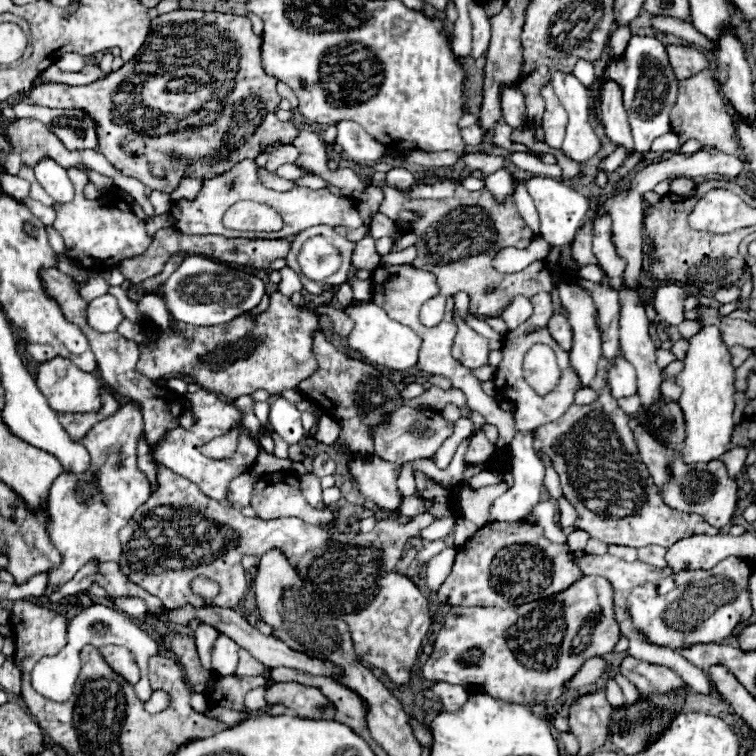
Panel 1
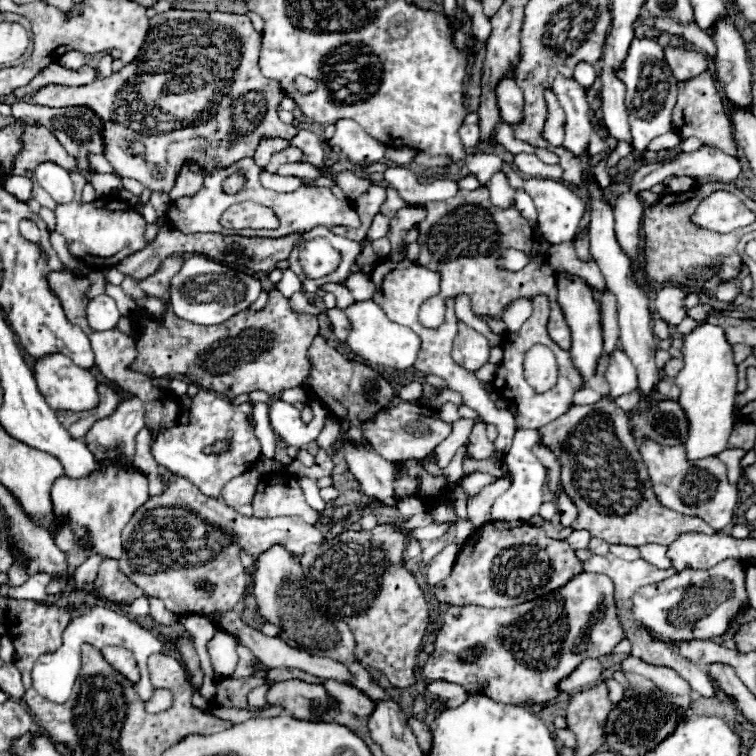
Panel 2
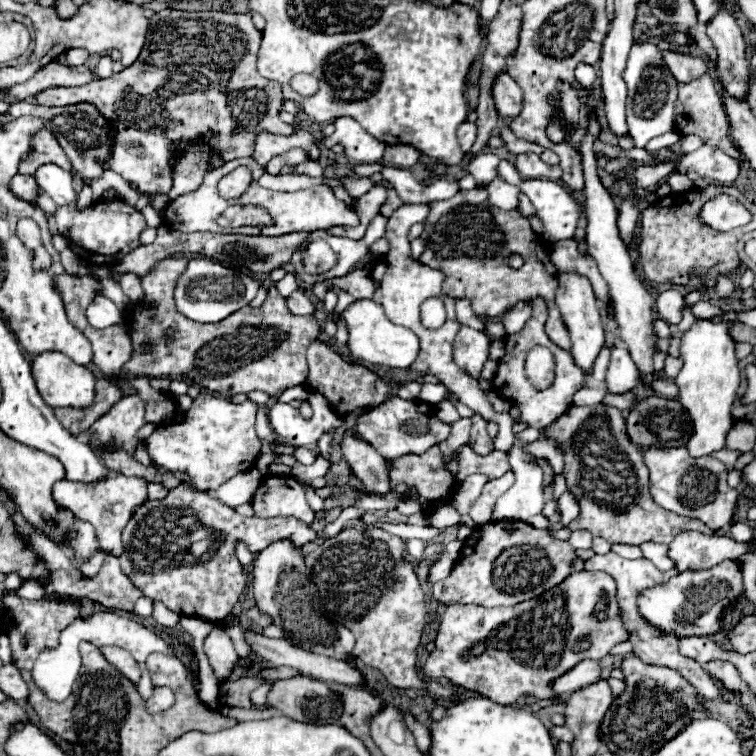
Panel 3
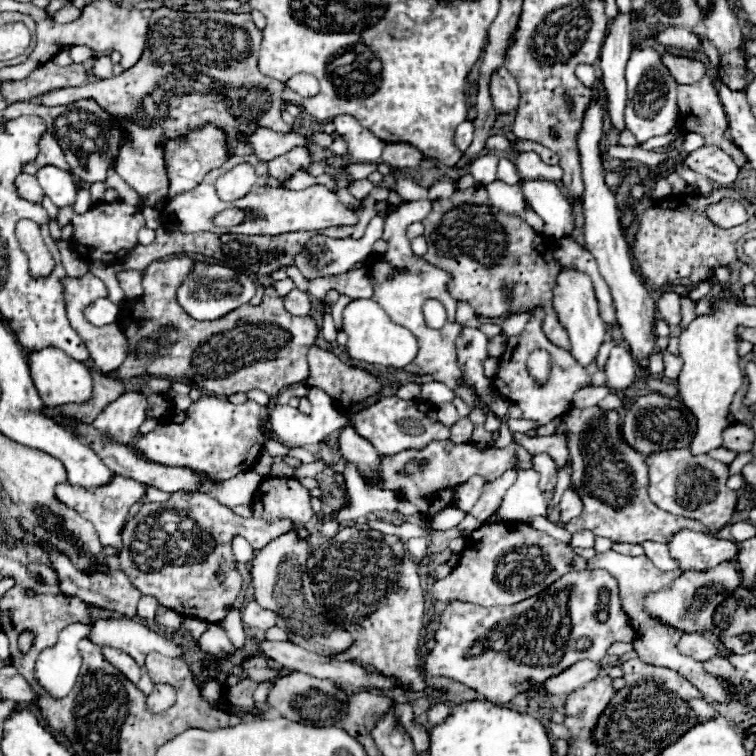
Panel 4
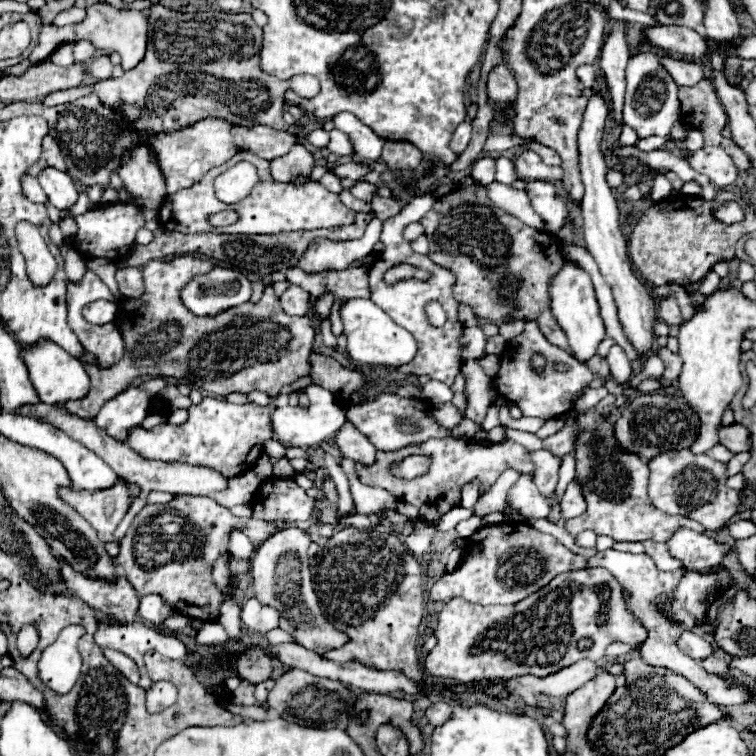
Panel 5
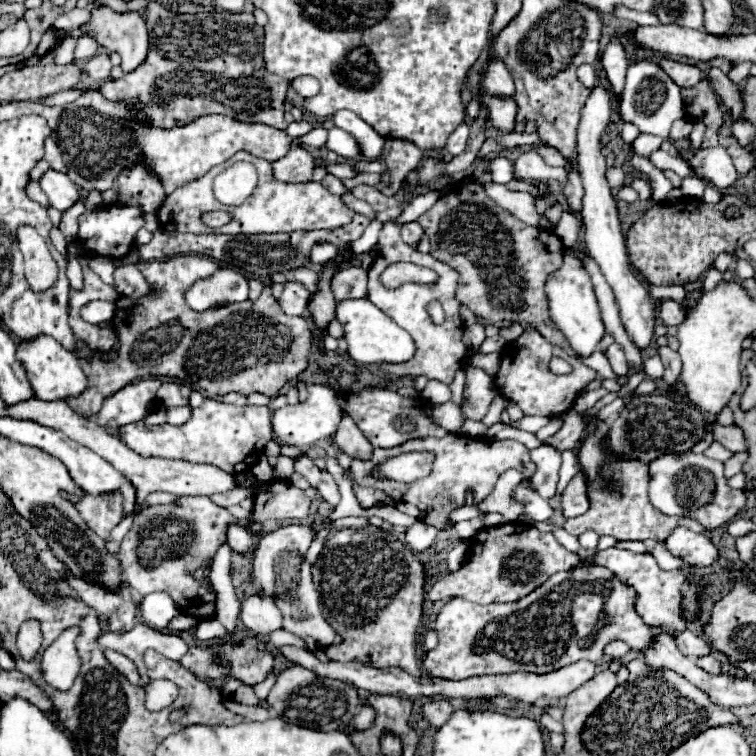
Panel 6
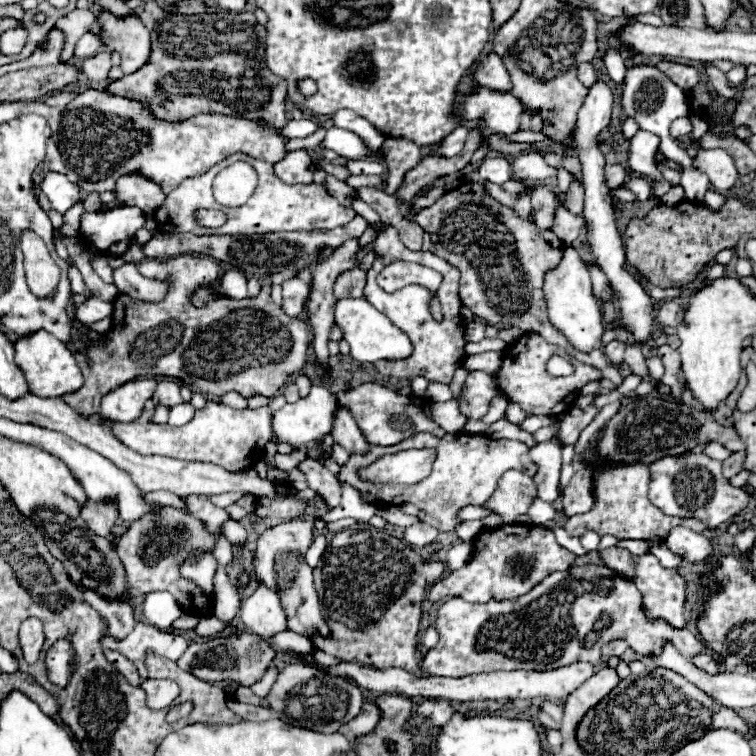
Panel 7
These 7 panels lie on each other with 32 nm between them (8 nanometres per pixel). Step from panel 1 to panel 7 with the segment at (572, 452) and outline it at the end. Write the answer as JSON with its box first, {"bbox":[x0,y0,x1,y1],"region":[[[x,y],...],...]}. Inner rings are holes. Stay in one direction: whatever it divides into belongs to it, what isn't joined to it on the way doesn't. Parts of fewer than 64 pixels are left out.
{"bbox":[564,466,708,542],"region":[[[616,466],[606,468],[604,472],[598,472],[596,476],[596,506],[592,506],[590,512],[582,516],[572,516],[564,524],[564,530],[570,536],[582,536],[588,530],[598,532],[600,536],[610,534],[620,540],[654,540],[662,542],[670,534],[674,526],[686,526],[694,532],[708,530],[706,524],[700,520],[688,520],[688,518],[676,518],[666,516],[660,508],[656,508],[648,500],[648,484],[650,484],[650,470],[648,466]]]}

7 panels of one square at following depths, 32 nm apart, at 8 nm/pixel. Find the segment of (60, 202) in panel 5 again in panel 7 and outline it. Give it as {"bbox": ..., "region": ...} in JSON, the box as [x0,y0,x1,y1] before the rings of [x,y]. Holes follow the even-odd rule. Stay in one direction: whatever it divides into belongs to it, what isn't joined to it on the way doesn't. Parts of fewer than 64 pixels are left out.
{"bbox":[42,172,80,214],"region":[[[50,172],[42,182],[42,192],[48,196],[52,208],[60,214],[68,212],[74,204],[80,202],[80,188],[70,182],[64,174]]]}

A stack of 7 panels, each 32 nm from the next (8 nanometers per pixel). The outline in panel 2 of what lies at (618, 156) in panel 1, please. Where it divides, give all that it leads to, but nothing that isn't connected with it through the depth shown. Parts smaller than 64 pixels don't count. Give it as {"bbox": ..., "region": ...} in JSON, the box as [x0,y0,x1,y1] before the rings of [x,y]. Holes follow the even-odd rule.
{"bbox":[608,142,632,166],"region":[[[618,142],[618,146],[616,146],[616,152],[614,152],[612,156],[608,156],[608,166],[616,164],[620,158],[628,156],[628,154],[630,154],[630,150],[632,150],[632,144],[628,144],[628,142]]]}

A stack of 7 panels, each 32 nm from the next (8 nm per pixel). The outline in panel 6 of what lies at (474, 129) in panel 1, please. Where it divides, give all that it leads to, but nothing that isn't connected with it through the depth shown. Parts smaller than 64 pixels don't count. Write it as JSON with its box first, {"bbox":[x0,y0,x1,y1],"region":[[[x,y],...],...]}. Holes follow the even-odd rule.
{"bbox":[446,124,470,156],"region":[[[460,124],[460,126],[450,134],[450,138],[446,140],[446,152],[452,154],[452,156],[460,154],[460,152],[466,148],[468,136],[470,136],[470,126],[468,126],[468,124]]]}

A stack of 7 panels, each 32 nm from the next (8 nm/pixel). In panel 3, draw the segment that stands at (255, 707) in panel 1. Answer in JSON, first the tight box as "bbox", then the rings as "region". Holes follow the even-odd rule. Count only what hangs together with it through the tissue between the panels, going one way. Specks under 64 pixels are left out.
{"bbox":[252,682,272,706],"region":[[[270,682],[260,684],[260,686],[252,692],[252,704],[254,704],[254,706],[264,706],[264,704],[266,704],[266,696],[268,696],[268,692],[270,692],[270,688],[272,688],[272,684],[270,684]]]}

